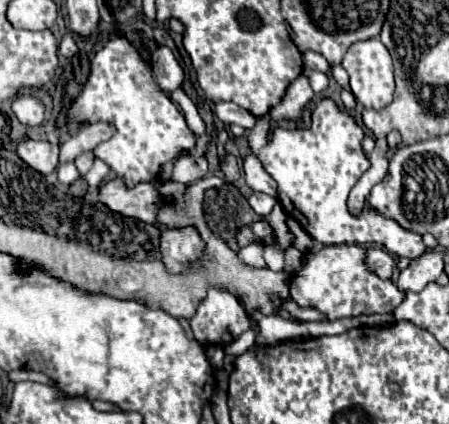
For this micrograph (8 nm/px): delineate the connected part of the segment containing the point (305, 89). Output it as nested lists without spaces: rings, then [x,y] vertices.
[[[302,73],[300,77],[296,77],[296,79],[290,83],[284,99],[270,111],[270,115],[272,115],[274,121],[298,119],[298,117],[302,115],[302,111],[304,111],[304,105],[306,105],[312,97],[314,97],[314,91],[312,91],[312,87],[310,87],[310,79],[308,79],[308,75]]]

